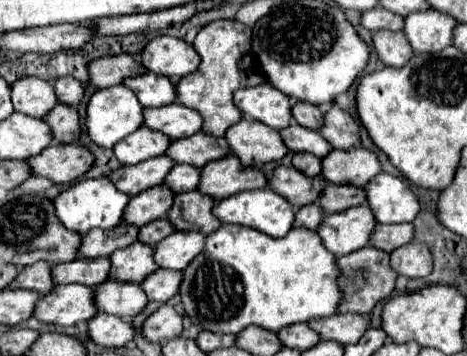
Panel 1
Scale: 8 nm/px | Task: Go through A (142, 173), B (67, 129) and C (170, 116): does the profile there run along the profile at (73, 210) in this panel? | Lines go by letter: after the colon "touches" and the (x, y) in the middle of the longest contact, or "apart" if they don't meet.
A: touches (118, 188)
B: apart
C: apart

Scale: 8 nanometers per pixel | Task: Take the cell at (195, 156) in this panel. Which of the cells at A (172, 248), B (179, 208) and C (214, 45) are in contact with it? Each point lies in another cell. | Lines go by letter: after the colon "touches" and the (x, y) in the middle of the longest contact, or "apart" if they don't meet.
A: apart
B: apart
C: touches (211, 134)

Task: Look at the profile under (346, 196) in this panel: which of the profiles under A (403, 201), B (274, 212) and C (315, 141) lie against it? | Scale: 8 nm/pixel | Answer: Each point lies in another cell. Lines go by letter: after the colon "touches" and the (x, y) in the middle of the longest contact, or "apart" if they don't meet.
A: touches (366, 195)
B: apart
C: apart

